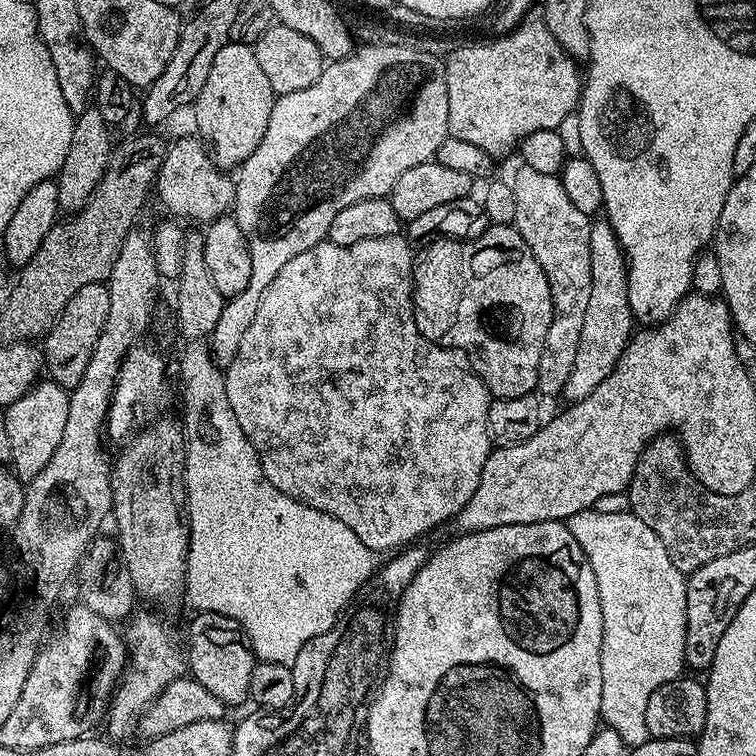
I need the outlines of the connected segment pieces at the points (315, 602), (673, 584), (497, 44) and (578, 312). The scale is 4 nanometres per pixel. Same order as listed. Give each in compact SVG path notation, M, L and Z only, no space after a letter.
M192 342L187 345L188 353L180 360L180 380L184 383L184 416L182 415L182 431L184 434L184 498L188 514L188 529L190 530L190 542L188 543L188 573L186 574L187 603L193 604L196 612L213 612L222 614L234 622L240 624L240 631L244 633L248 645L256 653L257 661L278 662L291 666L298 658L302 646L330 630L336 621L344 615L349 604L360 593L360 588L375 574L378 567L377 553L373 552L346 522L338 522L330 514L322 510L314 510L306 506L300 500L290 498L266 478L266 474L260 465L260 456L250 446L250 438L242 434L242 426L238 426L238 418L234 418L234 410L230 410L230 402L226 398L226 382L224 372L217 366L212 357L212 351L207 343Z
M600 510L579 512L569 518L566 523L570 534L574 534L578 546L582 546L582 550L594 570L598 582L598 598L602 602L602 630L604 633L602 634L602 706L600 707L600 719L607 727L616 731L625 746L634 749L642 746L650 739L646 730L646 705L650 702L650 694L654 694L654 690L658 690L658 686L662 686L666 682L681 679L683 672L680 671L685 671L686 668L684 651L686 650L686 586L688 581L685 573L680 572L678 566L674 566L674 562L670 562L670 554L666 554L666 546L662 546L662 538L658 538L658 534L654 534L654 530L650 530L650 526L646 526L646 522L642 522L642 518L638 518L630 510L623 510L624 512L596 511Z
M529 15L515 29L500 37L502 37L501 40L492 40L489 44L464 44L461 48L453 47L447 53L444 60L446 94L448 95L449 133L454 138L462 138L462 142L470 142L471 145L478 146L478 150L486 150L486 154L490 154L493 158L500 158L500 156L506 155L511 148L513 151L519 145L520 141L526 138L526 134L534 134L534 130L542 130L543 128L559 129L561 127L560 123L571 112L573 115L577 111L582 91L582 72L581 69L580 72L576 69L577 61L569 56L568 51L558 42L558 38L554 38L554 34L550 34L546 22L539 15Z
M520 166L510 183L514 190L514 202L518 206L516 211L516 231L522 234L526 246L534 254L538 266L546 274L546 282L550 282L550 294L552 295L552 321L550 330L546 334L546 342L540 359L538 370L538 382L536 383L539 395L559 397L566 386L566 380L570 378L570 370L574 370L574 354L578 354L578 338L582 334L582 318L586 306L590 302L590 230L593 221L582 210L577 210L566 190L562 190L562 182L559 176L542 174L538 170Z

